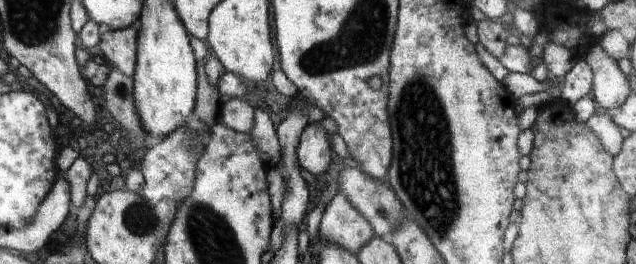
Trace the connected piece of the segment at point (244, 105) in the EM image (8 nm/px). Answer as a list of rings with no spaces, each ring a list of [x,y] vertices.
[[[246,98],[224,99],[219,108],[219,120],[240,133],[250,134],[254,128],[255,109]]]

